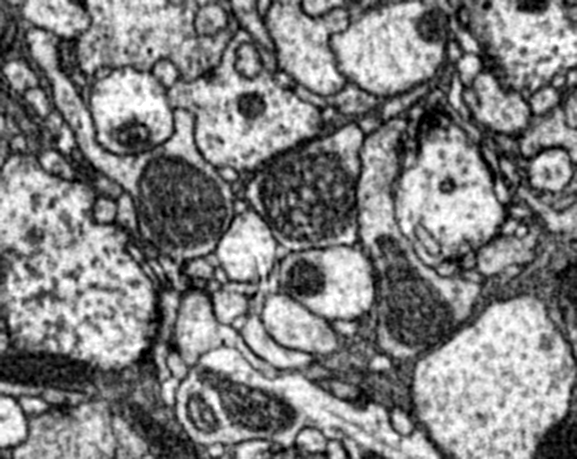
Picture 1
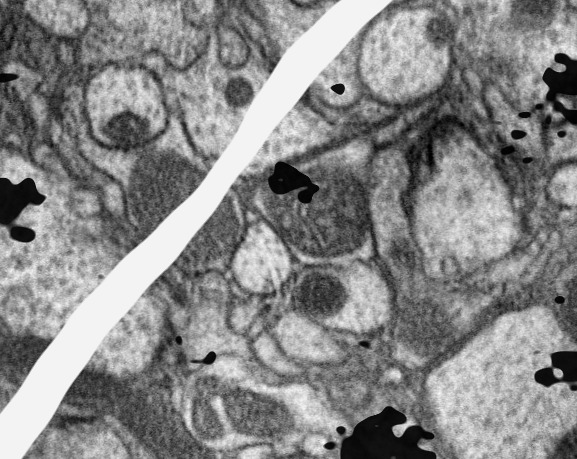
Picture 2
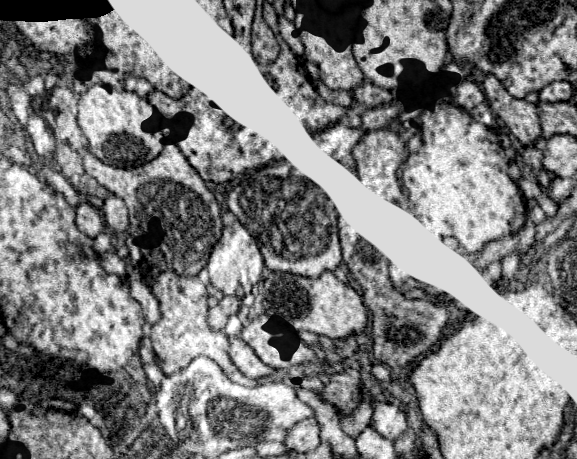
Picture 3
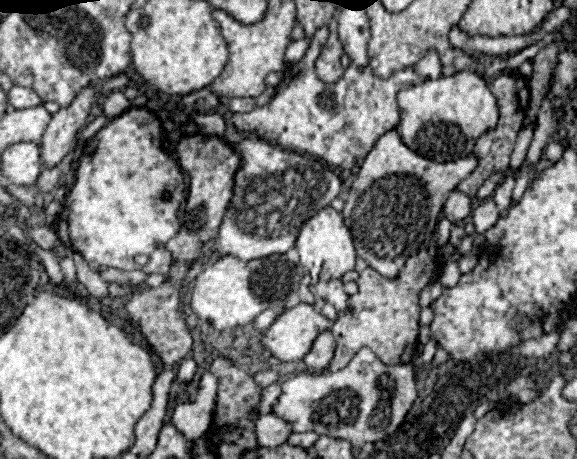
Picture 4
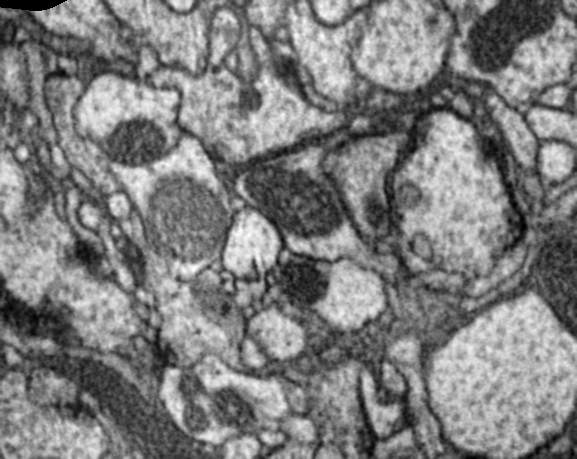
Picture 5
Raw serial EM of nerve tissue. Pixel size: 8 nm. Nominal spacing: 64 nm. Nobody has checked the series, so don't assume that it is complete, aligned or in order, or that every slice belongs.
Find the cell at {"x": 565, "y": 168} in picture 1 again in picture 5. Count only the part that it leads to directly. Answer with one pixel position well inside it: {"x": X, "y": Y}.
{"x": 557, "y": 159}

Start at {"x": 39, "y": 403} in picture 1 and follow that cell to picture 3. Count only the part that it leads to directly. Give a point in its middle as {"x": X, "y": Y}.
{"x": 2, "y": 396}

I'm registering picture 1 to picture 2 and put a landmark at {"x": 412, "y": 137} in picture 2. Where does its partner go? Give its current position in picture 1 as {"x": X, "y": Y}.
{"x": 399, "y": 125}

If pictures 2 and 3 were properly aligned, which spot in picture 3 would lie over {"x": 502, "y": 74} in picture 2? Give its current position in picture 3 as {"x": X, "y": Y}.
{"x": 499, "y": 63}

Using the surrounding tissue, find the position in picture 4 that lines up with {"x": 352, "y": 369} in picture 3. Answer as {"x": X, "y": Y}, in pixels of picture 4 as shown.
{"x": 218, "y": 362}

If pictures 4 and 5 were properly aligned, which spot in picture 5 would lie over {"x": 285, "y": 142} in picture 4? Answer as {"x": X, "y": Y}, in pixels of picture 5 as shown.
{"x": 291, "y": 142}

